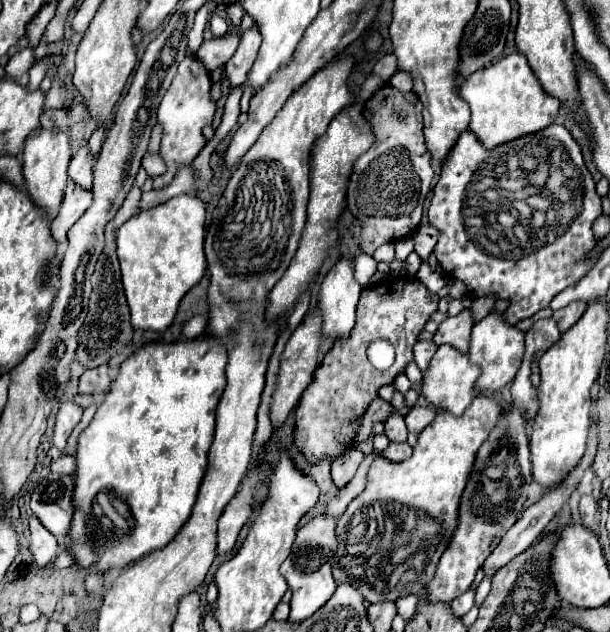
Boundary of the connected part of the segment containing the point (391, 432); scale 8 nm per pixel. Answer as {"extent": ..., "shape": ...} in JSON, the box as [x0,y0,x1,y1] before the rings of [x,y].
{"extent":[385,413,407,441],"shape":[[[391,413],[385,419],[385,435],[391,441],[407,441],[407,425],[405,425],[405,417],[401,413]]]}

